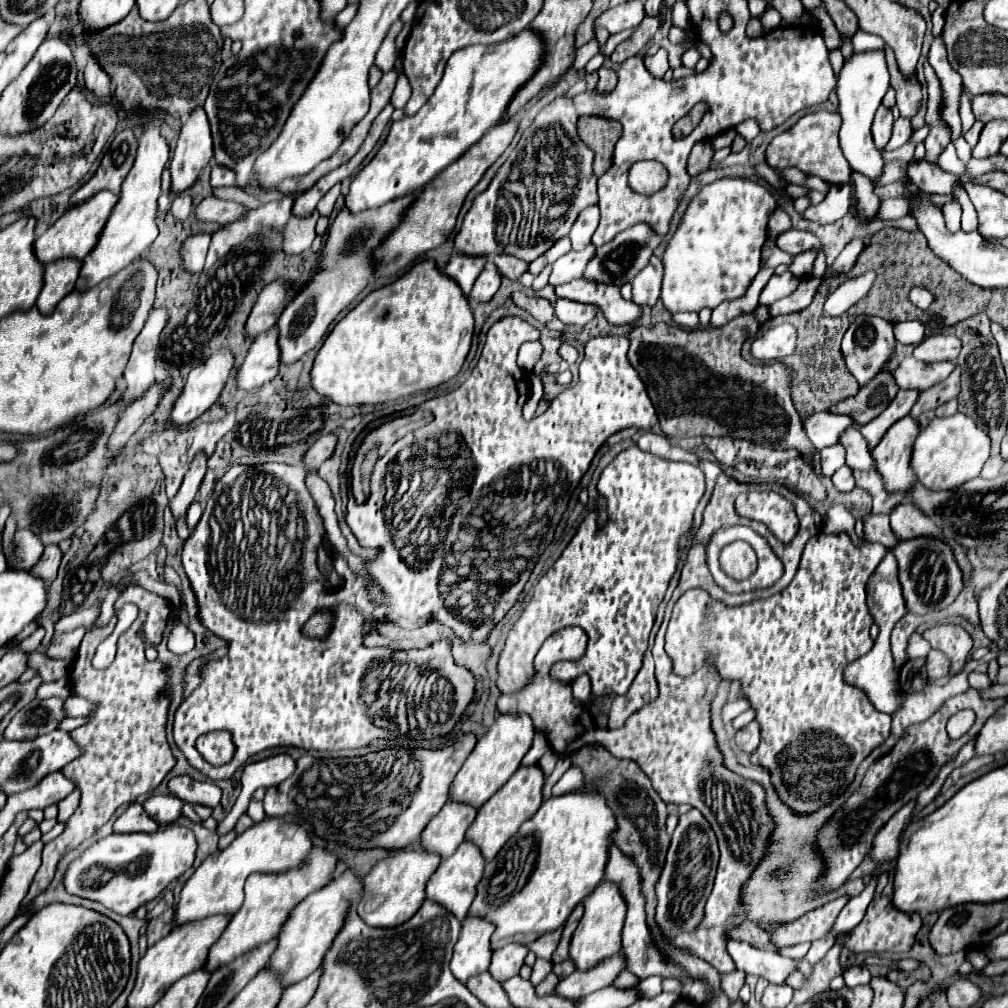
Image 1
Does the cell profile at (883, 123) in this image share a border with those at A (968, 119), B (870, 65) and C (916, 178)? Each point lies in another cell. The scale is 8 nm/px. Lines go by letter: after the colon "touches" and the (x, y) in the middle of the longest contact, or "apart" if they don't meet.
A: apart
B: touches (871, 132)
C: apart

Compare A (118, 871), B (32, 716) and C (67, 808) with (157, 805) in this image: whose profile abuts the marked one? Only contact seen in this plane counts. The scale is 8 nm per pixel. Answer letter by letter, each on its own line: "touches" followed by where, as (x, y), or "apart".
A: touches (168, 825)
B: apart
C: apart

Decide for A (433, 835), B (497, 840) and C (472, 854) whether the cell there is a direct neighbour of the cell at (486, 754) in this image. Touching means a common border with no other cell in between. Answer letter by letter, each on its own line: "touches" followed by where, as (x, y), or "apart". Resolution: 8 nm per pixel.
A: touches (464, 802)
B: touches (501, 786)
C: apart

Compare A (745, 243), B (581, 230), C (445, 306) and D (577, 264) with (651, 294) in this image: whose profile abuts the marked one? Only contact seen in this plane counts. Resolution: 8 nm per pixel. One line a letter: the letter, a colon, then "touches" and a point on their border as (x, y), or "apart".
A: touches (661, 279)
B: apart
C: apart
D: apart

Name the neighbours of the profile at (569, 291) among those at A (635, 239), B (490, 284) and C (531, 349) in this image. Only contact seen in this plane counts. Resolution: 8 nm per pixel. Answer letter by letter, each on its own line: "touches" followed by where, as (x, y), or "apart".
A: touches (600, 282)
B: apart
C: apart

